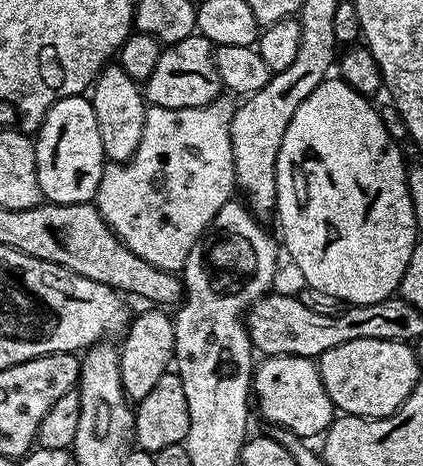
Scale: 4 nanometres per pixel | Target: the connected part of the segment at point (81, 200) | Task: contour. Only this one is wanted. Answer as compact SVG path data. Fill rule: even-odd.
M85 95L59 99L47 110L40 125L41 130L35 133L35 144L42 198L54 205L84 205L92 202L99 191L107 164L92 100Z

